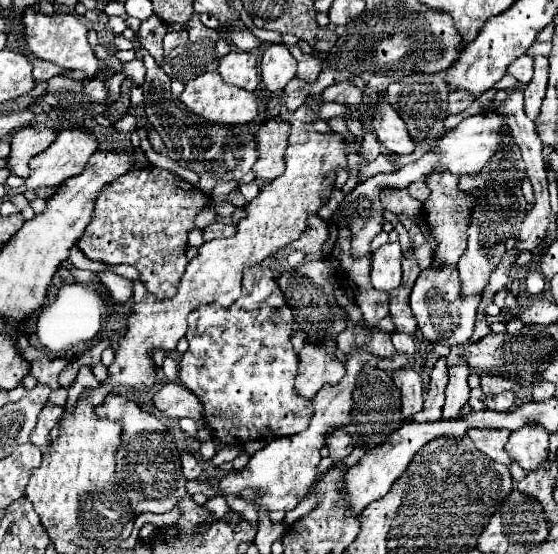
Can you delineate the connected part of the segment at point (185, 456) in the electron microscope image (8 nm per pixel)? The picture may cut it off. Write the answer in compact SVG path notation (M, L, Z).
M187 451L181 453L181 465L183 465L183 473L185 473L187 479L199 479L201 473L203 473L199 461L191 453L187 453Z

